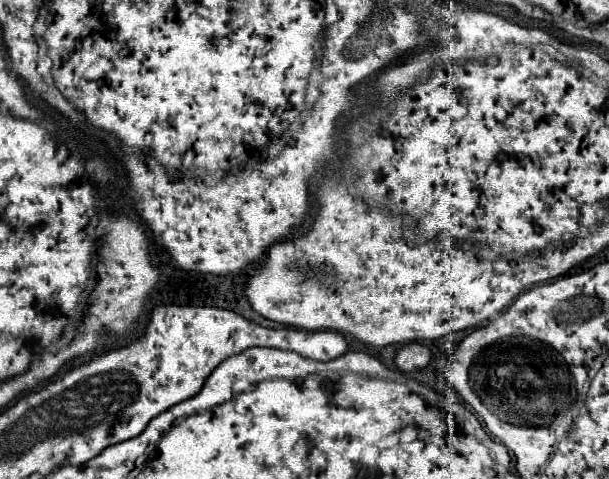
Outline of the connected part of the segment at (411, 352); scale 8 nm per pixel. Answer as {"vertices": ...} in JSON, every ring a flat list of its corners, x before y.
{"vertices":[[409,343,409,345,403,345,401,349,397,349,395,353,395,365,405,371,405,373,411,373,411,371,419,371,423,367,427,367,431,361,431,351,419,343]]}

